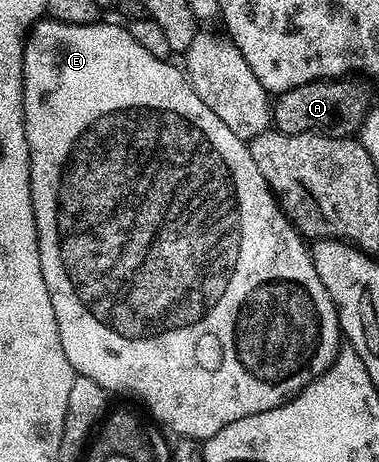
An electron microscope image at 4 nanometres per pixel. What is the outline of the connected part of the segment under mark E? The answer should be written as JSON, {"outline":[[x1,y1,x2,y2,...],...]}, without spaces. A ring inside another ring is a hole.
{"outline":[[46,17,38,21,30,29,27,35,25,51,23,52,23,112,25,113,25,135,27,136,27,148,29,149,29,183,31,184,31,200,33,201,33,215,37,225,37,243,41,249,41,267,43,268,43,280,47,284,47,292,51,296,51,308,55,308,55,320,59,324,59,340,63,344,63,350,71,368,82,378,91,378,98,382,107,392,113,390,126,390,129,394,138,394,149,405,149,410,169,430,174,430,174,435,182,438,196,438,204,440,215,436,227,424,235,424,243,416,255,416,264,410,270,410,295,397,313,379,325,372,325,369,337,359,337,351,343,345,341,326,337,323,337,309,327,292,323,288,323,280,319,280,319,272,315,272,315,264,310,247,306,239,302,238,293,223,289,221,288,214,281,208,281,203,273,197,267,180,263,180,263,172,259,172,259,164,249,151,249,142,246,139,235,136,203,100,191,88,184,69,180,65,172,66,172,61,151,56,140,44,131,40,128,29,124,25,112,26,109,22,98,20,90,26,70,26,68,22,57,22,54,18]]}

